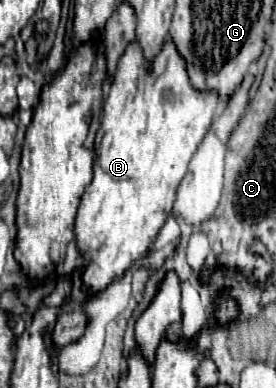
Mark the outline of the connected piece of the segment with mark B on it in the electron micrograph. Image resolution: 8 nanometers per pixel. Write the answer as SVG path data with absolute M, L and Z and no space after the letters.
M171 40L165 42L161 54L153 60L151 72L147 72L143 66L143 54L137 42L129 44L125 54L121 56L113 84L109 86L109 92L105 96L103 118L95 138L93 182L87 186L81 198L73 230L75 246L87 260L81 280L83 286L87 286L87 294L91 298L123 278L123 274L133 270L135 264L151 252L151 246L159 236L163 224L169 216L173 216L171 210L177 188L187 172L191 156L195 154L197 146L203 142L203 136L211 126L217 102L217 94L193 90L193 86L189 86L185 62L181 62L181 56L177 54Z

